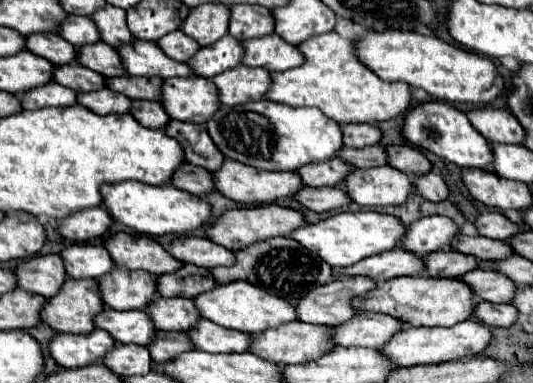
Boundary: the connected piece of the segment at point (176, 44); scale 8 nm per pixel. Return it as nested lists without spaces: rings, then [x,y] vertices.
[[[173,31],[165,37],[161,37],[157,41],[157,45],[161,49],[165,49],[165,53],[175,61],[189,61],[201,49],[201,45],[197,41],[193,41],[193,37],[187,37],[181,31]]]

